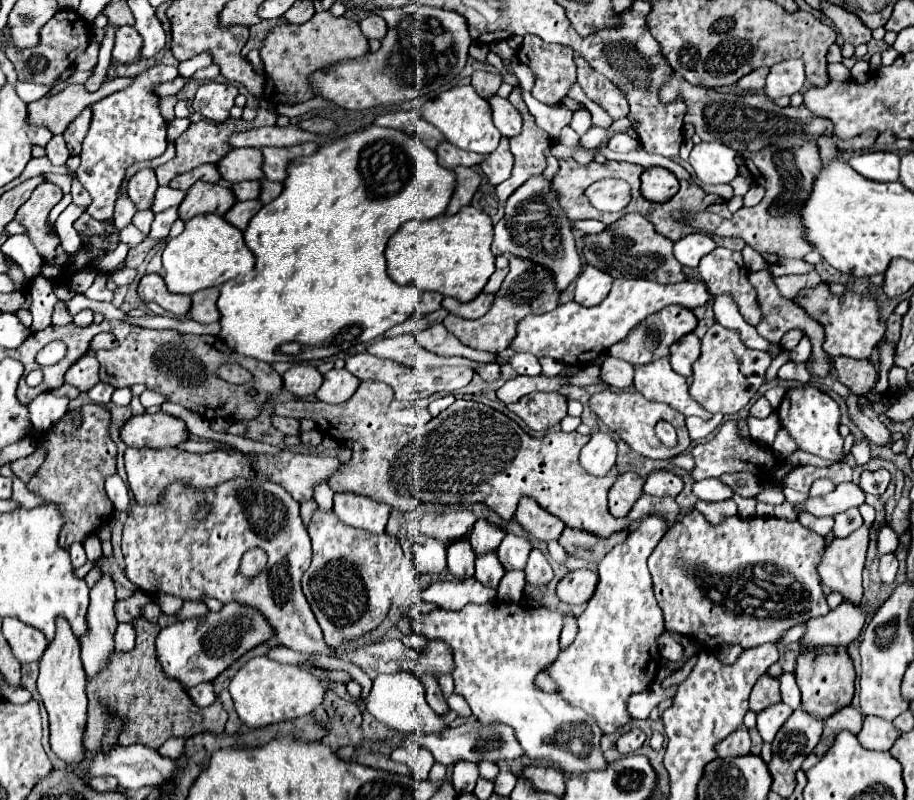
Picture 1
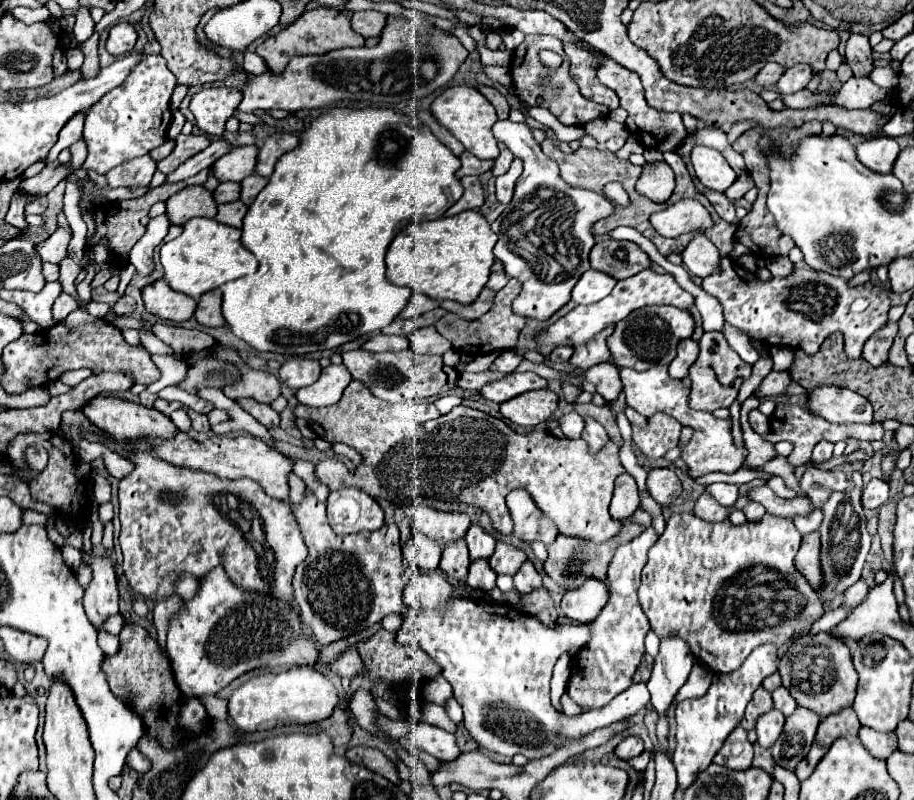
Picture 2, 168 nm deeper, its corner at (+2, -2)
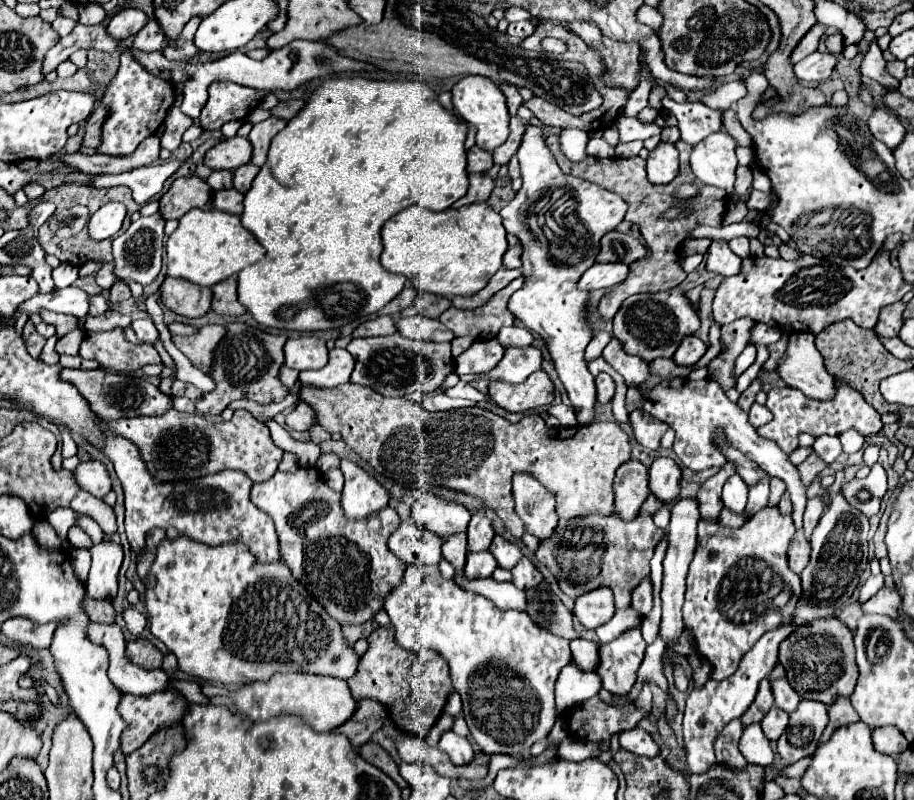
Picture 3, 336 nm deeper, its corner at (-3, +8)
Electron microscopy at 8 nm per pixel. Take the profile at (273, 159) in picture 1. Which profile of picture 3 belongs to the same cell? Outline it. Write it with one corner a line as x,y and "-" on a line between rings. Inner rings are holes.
274,116
260,122
260,124
254,124
254,128
252,128
250,136
248,136
248,140
252,142
252,148
254,148
252,164
262,166
266,162
270,142
280,130
284,130
284,126
286,126
286,120
280,120
280,118
274,118

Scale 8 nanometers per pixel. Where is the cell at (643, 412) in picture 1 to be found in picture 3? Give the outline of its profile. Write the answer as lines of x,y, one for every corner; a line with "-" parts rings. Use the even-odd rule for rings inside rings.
644,410
630,412
630,422
634,428
636,440
650,450
658,450
662,436
670,430
670,426
666,426
666,422
658,422
658,418
646,414

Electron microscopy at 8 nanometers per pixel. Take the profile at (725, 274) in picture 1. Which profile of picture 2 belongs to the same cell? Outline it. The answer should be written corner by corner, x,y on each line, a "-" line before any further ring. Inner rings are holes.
727,256
721,260
721,268
723,272
703,280
703,290
719,300
729,324
771,346
799,348
813,354
829,334
839,330
845,334
847,356
857,358
865,340
887,322
891,308
889,284
867,282
863,286
849,286
837,276
811,268
799,268
785,278
773,276
771,282
763,282

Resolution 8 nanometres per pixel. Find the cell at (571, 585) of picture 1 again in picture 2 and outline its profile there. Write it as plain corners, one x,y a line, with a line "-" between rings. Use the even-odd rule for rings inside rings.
585,580
577,592
565,592
561,612
577,624
591,624
605,608
607,600
609,592
601,580

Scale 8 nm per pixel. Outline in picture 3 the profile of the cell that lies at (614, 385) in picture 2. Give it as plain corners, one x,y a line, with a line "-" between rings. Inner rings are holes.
598,374
596,376
596,398
598,398
598,402
600,404
604,404
604,402
610,402
612,400
612,396
614,396
614,392
616,392
616,382
614,382
614,378
610,376
610,374

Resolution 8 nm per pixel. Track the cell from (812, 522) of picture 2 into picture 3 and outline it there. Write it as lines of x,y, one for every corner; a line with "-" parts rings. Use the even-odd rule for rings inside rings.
678,376
660,378
660,382
654,388
642,394
642,408
654,418
660,418
672,426
672,430
676,432
676,440
674,440
676,456
682,460
686,468
696,470
696,472
708,470
712,466
722,468
726,464
726,456
716,444
716,432
724,430
728,446
734,446
736,450
746,454
770,476
778,476
786,482
786,488
790,492
792,506
794,506
792,510
794,524
796,528
802,528
802,514
804,514
808,498
806,498
806,486
800,482
796,466
788,462
788,454
784,454
776,442
762,438
754,430
754,426
748,422
748,414
738,404
726,398
718,382
714,382
712,378
704,378
698,382
688,380
688,378
678,378

